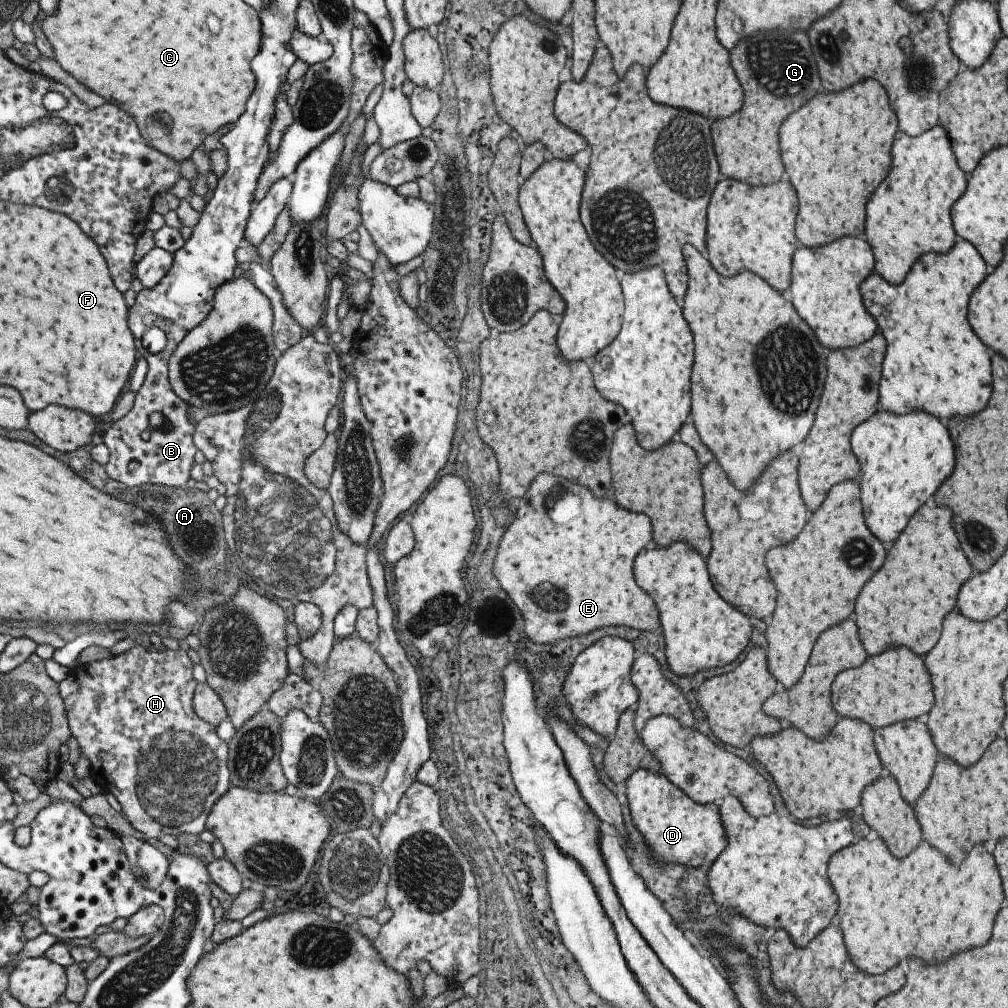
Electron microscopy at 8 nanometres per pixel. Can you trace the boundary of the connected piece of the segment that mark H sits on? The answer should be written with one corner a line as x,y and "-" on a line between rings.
135,645
123,653
113,655
109,658
91,661
86,665
79,665
71,669
66,678
58,682
58,693
62,698
64,710
66,712
67,724
70,736
73,736
80,748
80,755
87,757
91,768
92,780
101,786
102,790
107,790
116,797
121,814
127,822
140,833
149,838
158,839
162,834
177,835
192,834
198,835
204,830
204,824
214,805
214,802
228,789
230,784
229,771
227,768
228,748
226,741
219,739
215,733
214,726
201,720
193,710
192,696
194,693
195,679
191,677
191,660
183,649
178,647
176,651
167,649
156,650
153,645
145,648
142,645

